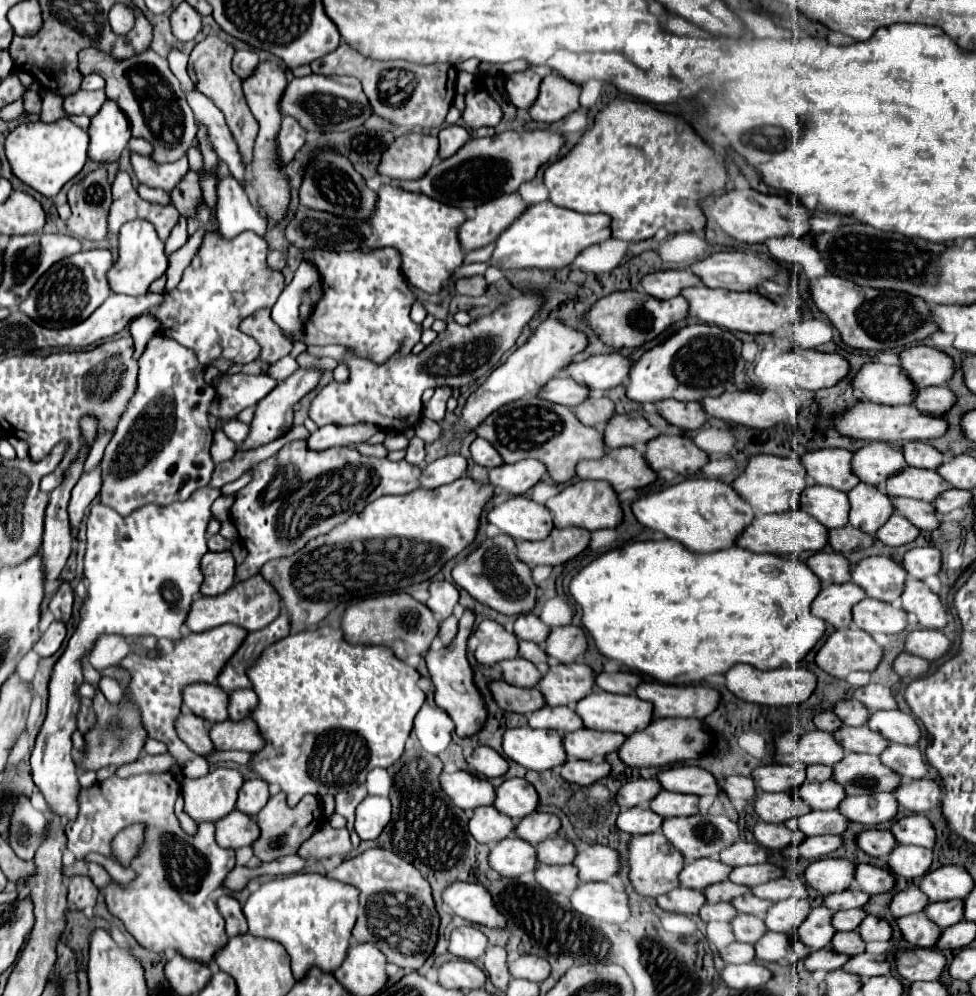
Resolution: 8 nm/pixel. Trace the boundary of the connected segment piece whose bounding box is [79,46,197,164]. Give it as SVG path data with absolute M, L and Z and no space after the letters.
M95 46L81 50L79 54L79 70L83 74L97 72L107 82L107 98L115 100L121 110L127 114L131 122L133 136L145 138L151 142L153 152L151 160L157 164L175 162L187 154L197 136L197 124L193 118L193 110L185 102L185 94L181 90L179 80L169 68L169 62L161 58L157 52L147 50L129 60L115 60L113 56L97 50Z

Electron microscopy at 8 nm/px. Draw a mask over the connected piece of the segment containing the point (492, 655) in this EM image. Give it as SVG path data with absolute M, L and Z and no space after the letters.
M483 620L477 626L475 636L481 642L481 646L475 650L475 658L481 664L491 666L509 658L517 658L517 646L519 646L517 636L507 632L495 620Z

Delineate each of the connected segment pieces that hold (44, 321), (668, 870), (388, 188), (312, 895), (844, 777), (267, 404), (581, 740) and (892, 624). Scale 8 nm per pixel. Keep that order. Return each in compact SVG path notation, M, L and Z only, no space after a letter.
M81 250L57 264L53 264L33 286L27 300L21 302L19 310L33 318L45 328L67 328L83 322L109 298L111 288L107 282L107 270L113 266L113 256L109 250Z
M653 832L653 834L633 838L629 842L629 866L631 866L629 878L635 890L641 896L657 898L661 894L667 894L669 890L679 888L677 874L681 872L681 866L685 866L685 858L661 832Z
M383 184L379 188L377 210L369 222L351 222L337 218L329 212L315 212L309 208L297 210L297 214L287 224L287 238L301 252L311 248L329 250L373 250L391 246L401 252L403 274L409 284L427 292L439 294L453 272L463 264L463 248L459 244L459 226L467 220L461 208L441 204L425 194L405 192L393 184Z
M291 874L261 884L245 902L243 914L249 924L249 934L285 946L291 956L295 980L305 978L313 966L331 974L345 960L349 950L351 930L359 914L359 890L321 874Z
M847 754L833 766L833 780L839 782L849 796L893 792L901 784L899 774L881 764L879 756Z
M299 368L293 376L289 376L287 380L283 380L271 394L267 394L255 408L255 416L253 416L253 422L251 422L251 428L249 428L249 434L247 438L241 442L239 450L253 450L253 448L259 448L263 444L269 444L277 438L281 438L283 434L287 434L291 428L293 428L293 406L307 394L311 392L317 382L321 378L321 370L317 368Z
M581 728L563 736L563 746L569 758L591 760L595 756L607 756L617 752L625 742L623 734L617 732L597 732L589 728Z
M873 598L853 606L853 620L867 634L899 634L907 628L907 612L903 608Z

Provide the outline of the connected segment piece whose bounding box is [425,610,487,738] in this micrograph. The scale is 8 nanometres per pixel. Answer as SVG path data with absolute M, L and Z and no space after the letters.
M465 610L459 620L459 632L453 644L441 650L429 650L429 654L425 656L431 680L435 684L435 704L451 716L459 738L469 738L477 734L483 728L483 722L487 718L487 704L473 682L473 668L467 660L467 640L473 632L473 624L475 624L475 614L471 610Z

